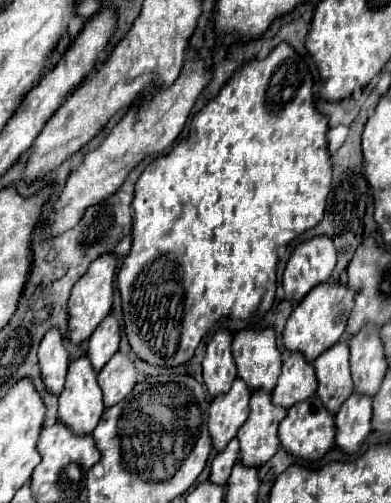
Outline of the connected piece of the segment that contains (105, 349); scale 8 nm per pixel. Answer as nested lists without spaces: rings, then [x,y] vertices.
[[[111,313],[103,319],[103,323],[95,329],[91,339],[87,341],[87,359],[99,373],[111,359],[111,355],[117,353],[117,349],[119,349],[119,323],[117,317]]]

